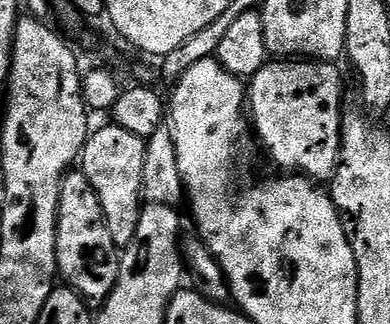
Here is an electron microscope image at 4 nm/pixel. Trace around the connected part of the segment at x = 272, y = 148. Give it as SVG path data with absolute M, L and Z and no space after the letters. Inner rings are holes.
M273 58L264 64L259 71L248 81L247 84L247 112L251 117L251 128L255 133L256 139L265 147L267 155L273 159L273 164L285 174L300 174L308 176L317 182L325 182L332 177L334 170L337 169L337 161L341 159L341 118L343 109L341 103L345 100L345 80L341 77L341 72L337 69L338 65L324 60L311 60L308 58Z

